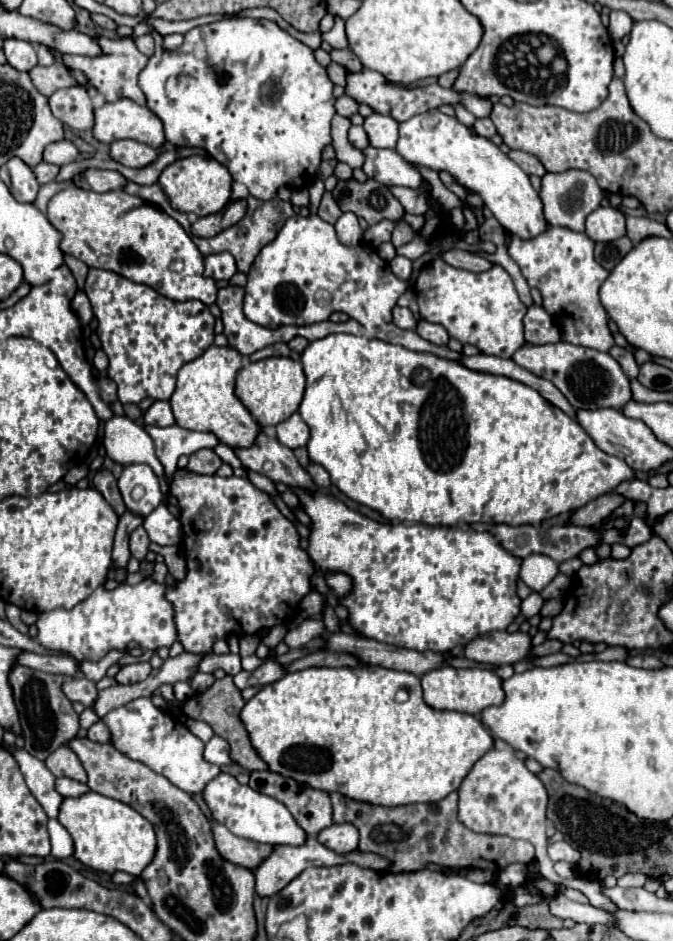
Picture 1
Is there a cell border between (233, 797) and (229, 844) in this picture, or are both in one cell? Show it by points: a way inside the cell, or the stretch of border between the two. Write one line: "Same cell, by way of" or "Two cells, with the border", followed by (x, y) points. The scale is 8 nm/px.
Two cells, with the border (213, 822), (221, 823), (230, 833), (242, 837), (242, 839), (254, 840), (258, 843), (273, 846)

